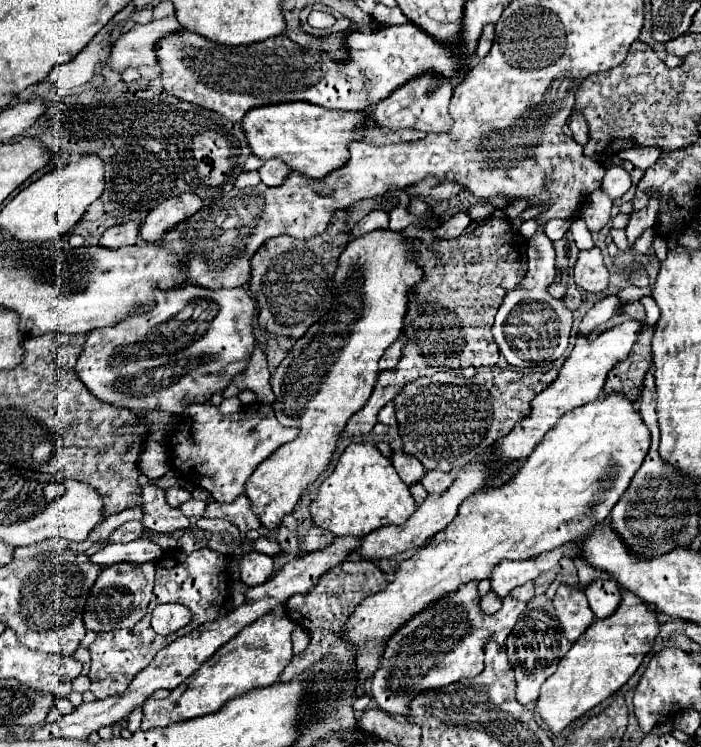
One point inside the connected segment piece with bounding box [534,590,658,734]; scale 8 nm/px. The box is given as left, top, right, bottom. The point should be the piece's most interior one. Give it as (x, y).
(600, 662)

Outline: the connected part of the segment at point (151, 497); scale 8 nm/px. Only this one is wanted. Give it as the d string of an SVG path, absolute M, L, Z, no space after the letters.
M146 484L142 488L142 508L144 508L144 526L156 532L176 532L180 528L188 528L188 518L182 514L180 508L172 508L166 504L164 490Z

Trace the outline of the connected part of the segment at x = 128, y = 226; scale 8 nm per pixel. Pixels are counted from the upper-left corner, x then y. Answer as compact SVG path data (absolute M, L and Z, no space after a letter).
M142 218L128 220L118 226L106 228L106 232L100 238L100 246L106 248L120 248L120 246L132 246L138 240L138 228L142 226Z

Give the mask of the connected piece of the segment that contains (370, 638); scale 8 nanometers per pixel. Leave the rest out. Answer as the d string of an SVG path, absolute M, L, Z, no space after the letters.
M612 392L604 396L604 400L598 398L586 406L566 412L558 420L558 424L544 436L538 448L526 458L526 464L514 474L508 484L498 488L482 488L470 494L462 502L458 516L412 558L402 562L396 570L396 578L382 592L372 594L362 600L362 604L358 604L358 608L346 622L346 628L340 632L358 648L358 692L364 680L368 680L378 668L378 656L382 654L388 638L414 614L422 612L426 606L430 606L444 594L454 592L458 586L470 580L480 582L484 578L490 578L492 568L504 558L534 558L542 552L554 550L586 536L598 522L608 520L612 506L630 486L634 472L638 472L650 448L650 430L640 418L636 406L636 400L622 396L622 392Z

